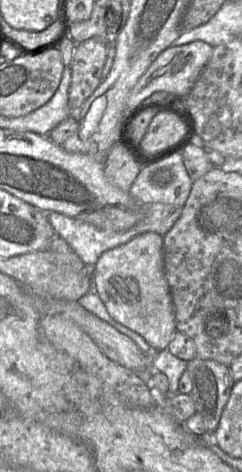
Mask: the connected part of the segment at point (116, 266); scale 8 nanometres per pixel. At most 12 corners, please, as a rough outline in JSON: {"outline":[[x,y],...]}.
{"outline":[[163,236],[105,251],[93,291],[115,321],[167,349],[176,332]]}

